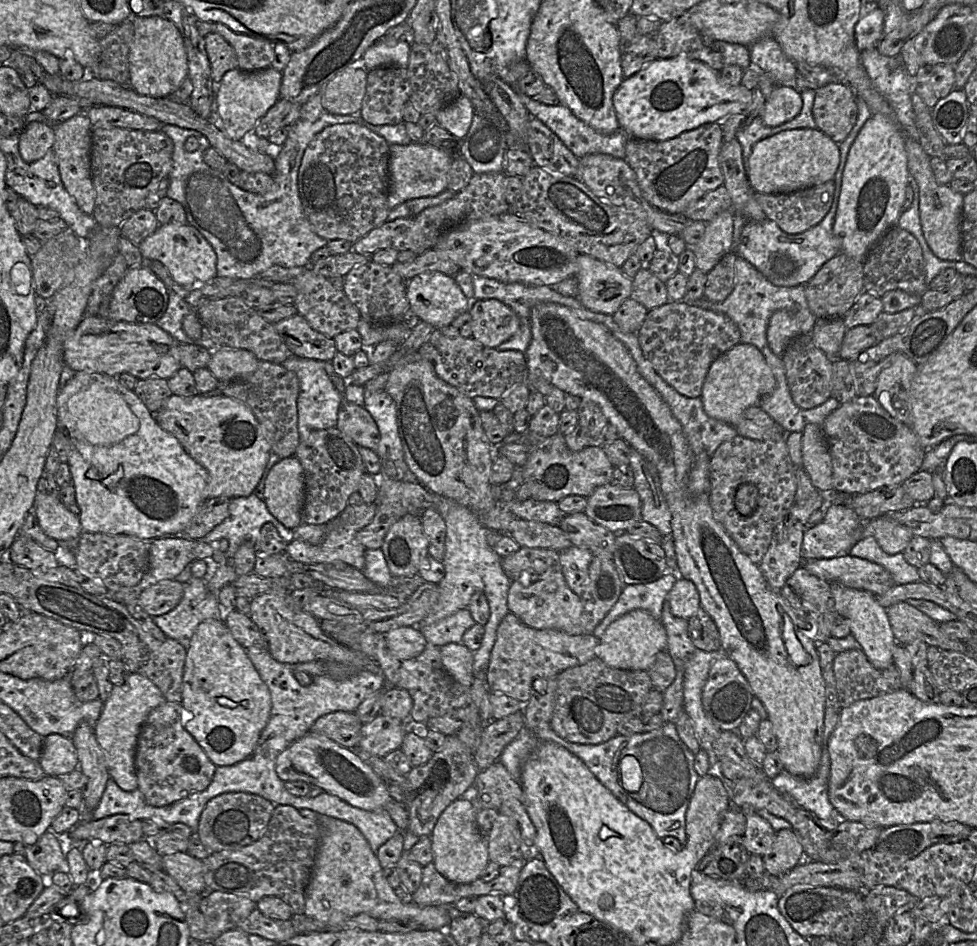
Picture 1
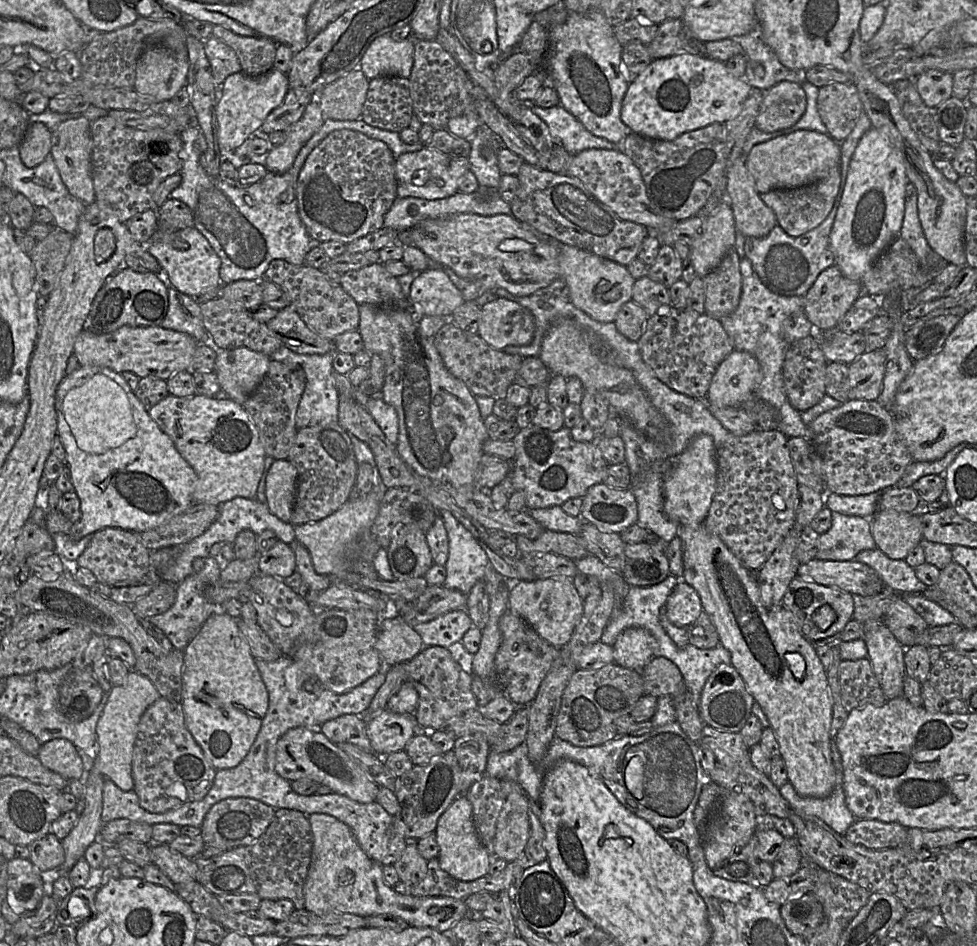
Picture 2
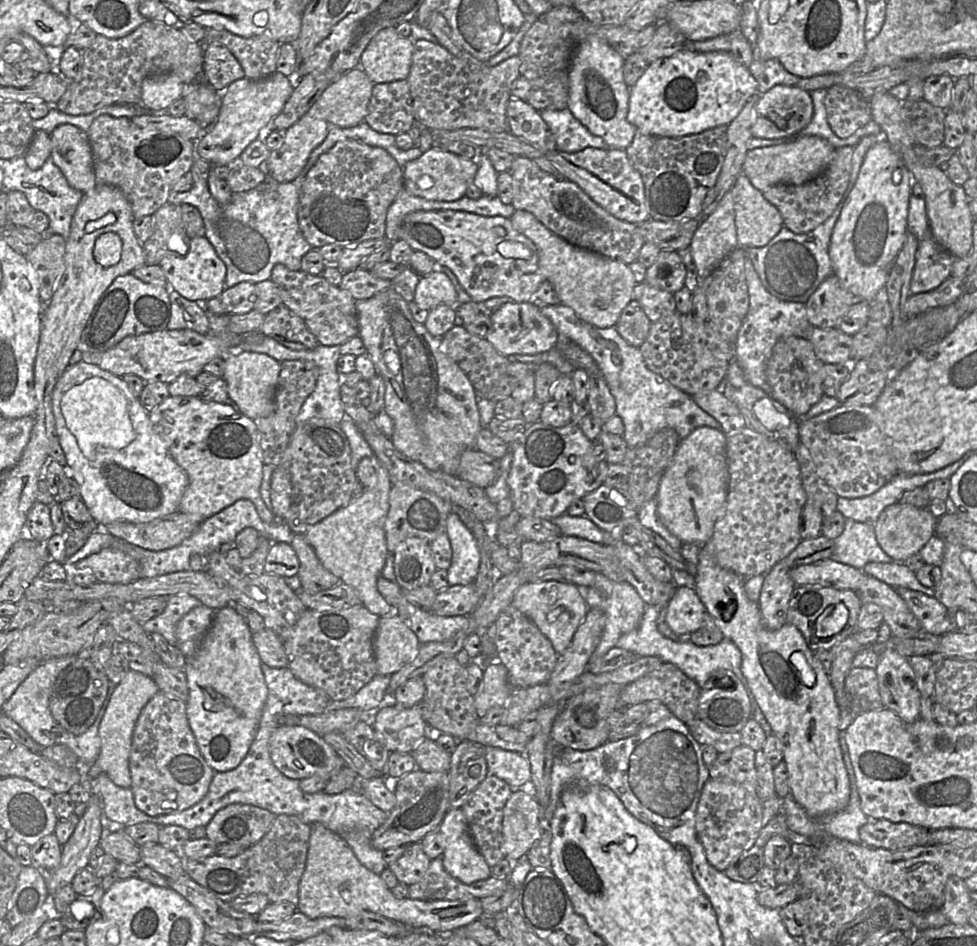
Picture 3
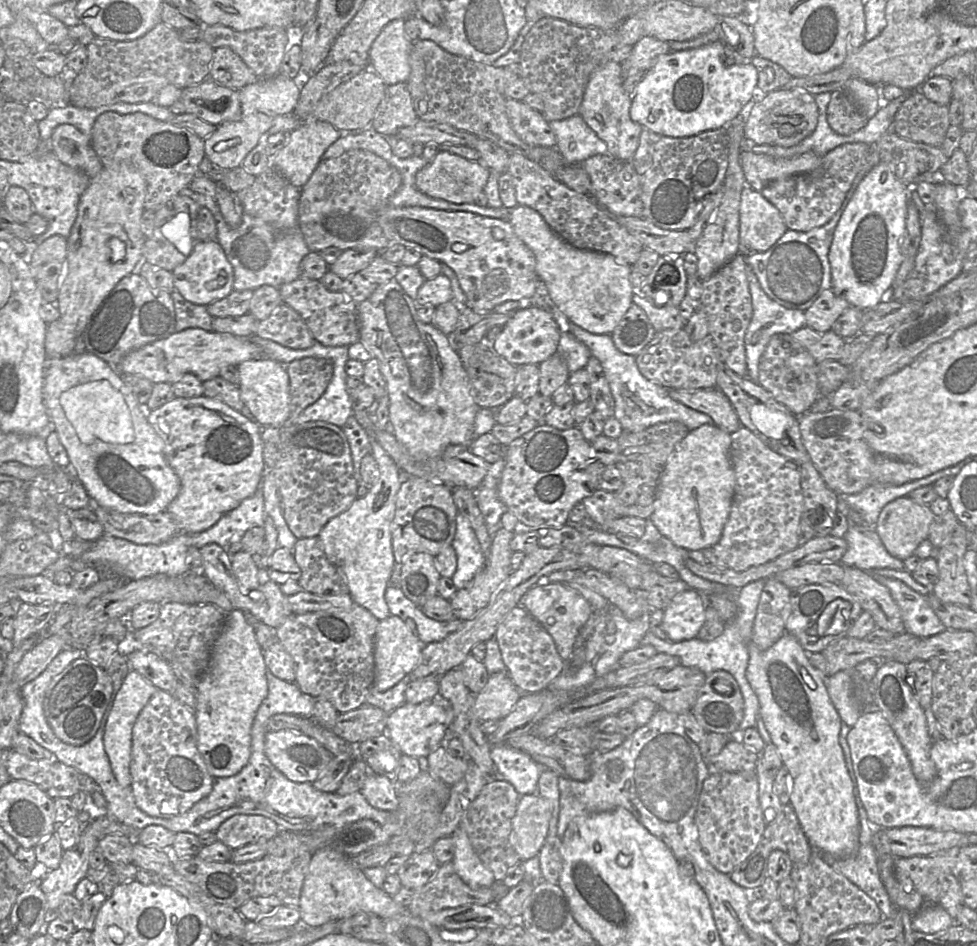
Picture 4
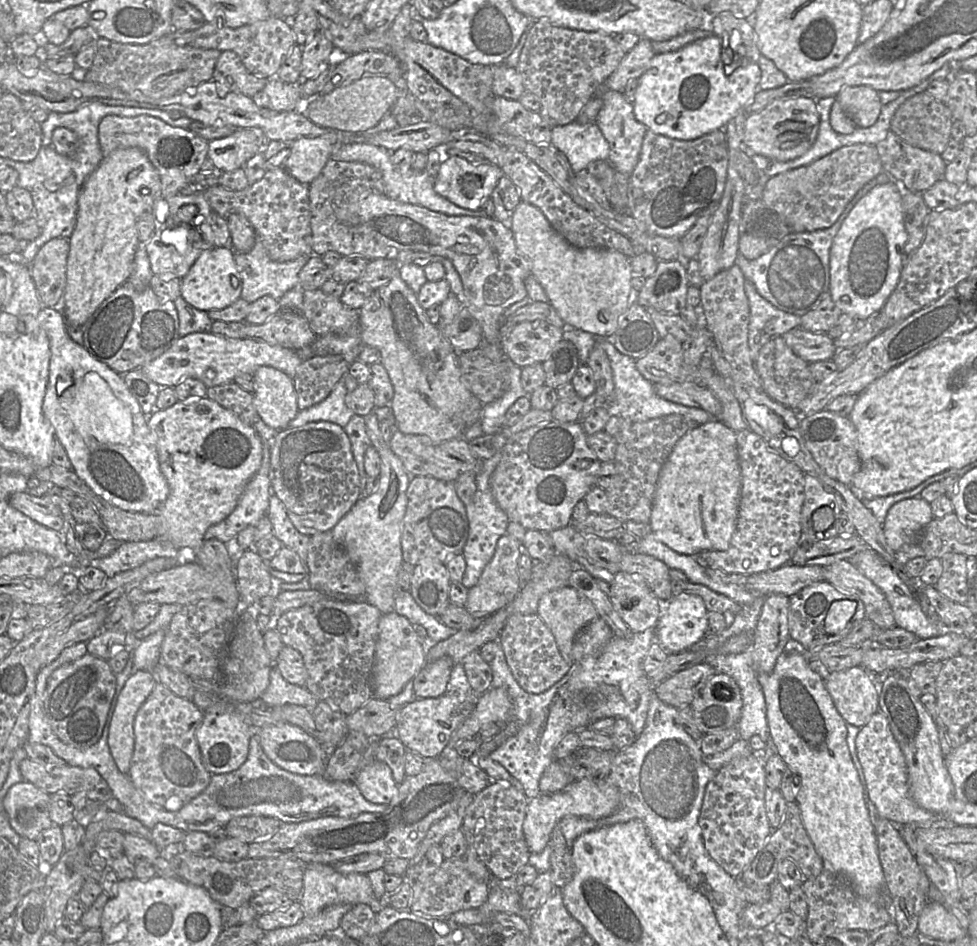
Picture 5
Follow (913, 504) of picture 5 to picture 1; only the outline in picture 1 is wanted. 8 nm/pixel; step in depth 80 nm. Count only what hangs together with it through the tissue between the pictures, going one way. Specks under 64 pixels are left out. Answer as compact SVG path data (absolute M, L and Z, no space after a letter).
M884 516L872 519L866 524L866 528L867 533L872 534L889 555L903 552L914 536L908 527Z

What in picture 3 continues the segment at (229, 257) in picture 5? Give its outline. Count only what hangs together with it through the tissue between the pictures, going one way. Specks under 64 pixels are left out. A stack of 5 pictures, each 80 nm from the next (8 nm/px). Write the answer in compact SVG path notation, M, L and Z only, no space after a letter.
M205 236L191 238L188 247L188 253L185 256L167 255L160 261L159 266L163 270L171 289L187 300L206 303L224 291L226 266Z

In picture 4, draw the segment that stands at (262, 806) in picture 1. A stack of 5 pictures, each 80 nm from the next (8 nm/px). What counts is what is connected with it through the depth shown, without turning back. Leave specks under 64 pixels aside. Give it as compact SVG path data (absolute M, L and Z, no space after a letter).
M235 814L216 830L220 842L232 850L257 841L272 839L280 828L272 819L262 815Z

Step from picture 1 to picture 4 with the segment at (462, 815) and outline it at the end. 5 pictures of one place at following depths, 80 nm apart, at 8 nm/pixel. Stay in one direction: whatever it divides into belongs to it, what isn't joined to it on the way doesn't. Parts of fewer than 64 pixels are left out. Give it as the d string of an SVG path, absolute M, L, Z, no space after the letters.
M458 827L451 837L455 846L451 862L459 877L474 889L493 886L493 873L478 857L466 832Z

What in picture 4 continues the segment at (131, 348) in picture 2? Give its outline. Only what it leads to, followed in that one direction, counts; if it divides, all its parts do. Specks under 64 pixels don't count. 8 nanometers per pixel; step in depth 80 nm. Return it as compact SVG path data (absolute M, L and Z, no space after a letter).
M188 328L131 351L114 368L121 374L141 376L153 384L174 384L185 374L193 374L203 383L218 377L221 369L226 366L237 366L246 360L267 358L248 337Z

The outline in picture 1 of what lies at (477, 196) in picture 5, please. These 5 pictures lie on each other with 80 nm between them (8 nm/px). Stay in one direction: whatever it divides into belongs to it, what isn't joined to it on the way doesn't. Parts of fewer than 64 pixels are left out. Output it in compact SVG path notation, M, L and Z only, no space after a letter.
M423 142L407 145L392 144L390 149L390 188L388 207L390 210L407 200L436 196L447 189L447 176L453 158L443 151Z

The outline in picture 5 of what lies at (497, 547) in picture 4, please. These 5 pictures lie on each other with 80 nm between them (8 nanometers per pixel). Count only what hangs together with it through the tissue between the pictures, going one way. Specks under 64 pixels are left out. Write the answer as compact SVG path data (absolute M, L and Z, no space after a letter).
M508 533L497 542L495 553L485 566L477 584L468 589L464 608L476 619L483 619L496 611L505 608L518 594L523 583L518 574L518 560L523 549L514 537Z

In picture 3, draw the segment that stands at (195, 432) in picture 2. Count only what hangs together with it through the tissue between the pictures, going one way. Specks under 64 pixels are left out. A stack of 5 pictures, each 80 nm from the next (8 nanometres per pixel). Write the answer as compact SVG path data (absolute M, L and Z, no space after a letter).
M169 396L148 412L154 431L166 444L174 461L188 476L188 486L179 504L179 511L199 517L202 522L239 499L253 502L259 517L266 523L274 520L273 513L267 509L261 496L260 485L263 473L263 453L254 421L238 412L233 405L206 401L200 396Z

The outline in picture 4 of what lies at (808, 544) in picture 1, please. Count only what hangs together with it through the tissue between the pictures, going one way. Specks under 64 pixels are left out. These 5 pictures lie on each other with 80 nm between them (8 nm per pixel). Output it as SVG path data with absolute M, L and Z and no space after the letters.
M849 523L844 539L848 548L839 562L843 566L864 571L882 568L904 570L903 561L888 553L874 528L861 531Z

